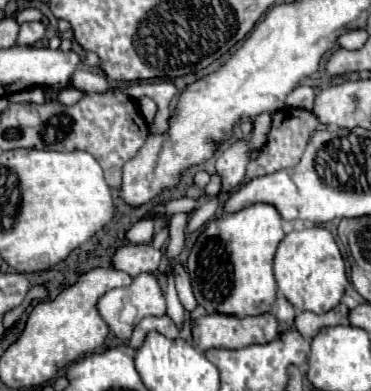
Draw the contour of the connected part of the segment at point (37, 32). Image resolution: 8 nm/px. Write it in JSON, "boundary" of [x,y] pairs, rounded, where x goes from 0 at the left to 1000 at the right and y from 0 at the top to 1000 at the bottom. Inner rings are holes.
{"boundary":[[[75,56],[54,66],[54,87],[49,87],[49,113],[54,118],[86,118],[102,102],[113,102],[124,87],[124,66],[113,56]]]}

